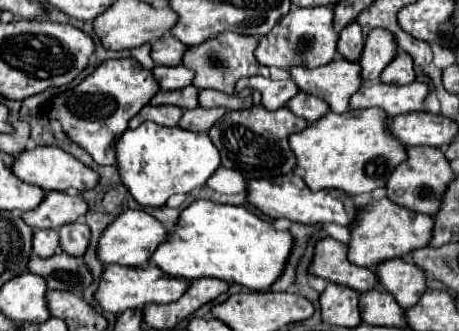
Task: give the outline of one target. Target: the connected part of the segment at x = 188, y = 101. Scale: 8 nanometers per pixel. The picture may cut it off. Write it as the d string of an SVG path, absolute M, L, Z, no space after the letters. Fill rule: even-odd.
M186 86L182 90L160 90L150 102L154 106L174 104L180 108L196 108L198 106L198 90L194 86Z

